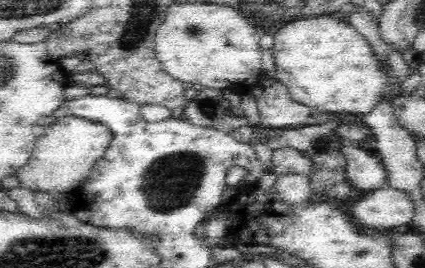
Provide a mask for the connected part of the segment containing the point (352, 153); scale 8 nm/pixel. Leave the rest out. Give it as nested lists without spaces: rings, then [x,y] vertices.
[[[343,143],[341,153],[347,163],[346,182],[351,187],[369,192],[387,187],[387,170],[368,150]]]

